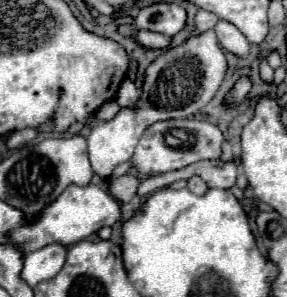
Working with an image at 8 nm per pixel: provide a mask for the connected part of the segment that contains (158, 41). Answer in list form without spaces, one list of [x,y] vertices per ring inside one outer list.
[[[138,30],[138,42],[144,48],[170,48],[170,38],[158,32],[148,32],[148,30]]]

